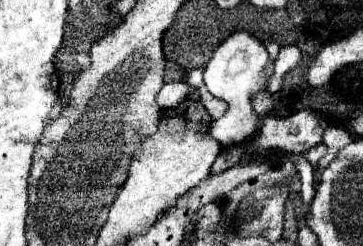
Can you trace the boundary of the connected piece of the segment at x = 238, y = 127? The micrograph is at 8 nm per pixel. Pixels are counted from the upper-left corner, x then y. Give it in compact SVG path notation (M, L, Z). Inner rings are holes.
M241 29L231 33L227 39L223 39L223 43L219 43L219 47L215 49L211 61L205 65L205 85L209 89L209 93L213 97L223 99L225 103L229 103L225 115L221 119L217 119L211 129L209 135L213 139L217 139L221 145L237 145L245 139L251 137L251 133L259 131L259 113L253 111L251 99L255 93L263 91L267 75L265 69L271 65L271 57L267 53L267 49L263 47L263 43L253 37L249 31Z

